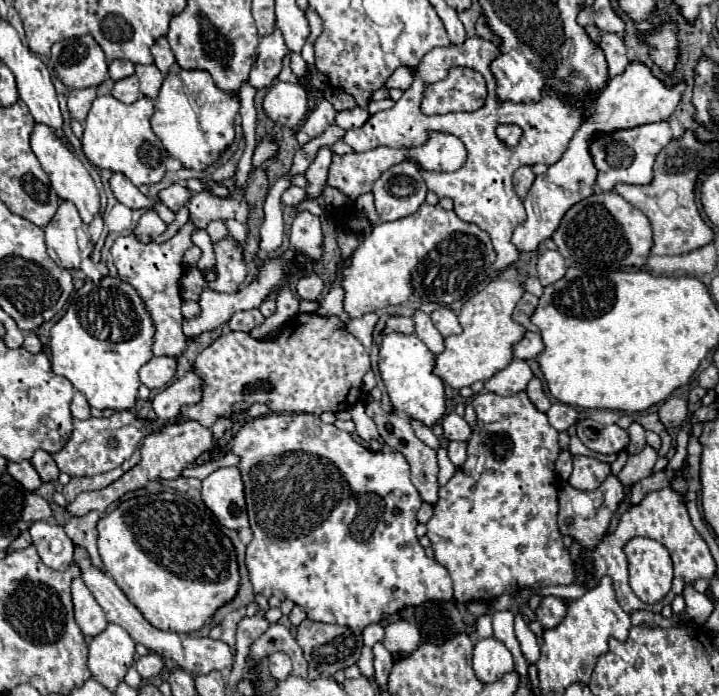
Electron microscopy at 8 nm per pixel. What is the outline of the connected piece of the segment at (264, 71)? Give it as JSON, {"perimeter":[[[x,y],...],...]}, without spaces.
{"perimeter":[[[275,28],[269,36],[261,38],[261,42],[259,42],[257,60],[249,72],[249,84],[255,90],[269,88],[281,72],[281,60],[285,54],[289,54],[289,50],[283,42],[281,32]]]}

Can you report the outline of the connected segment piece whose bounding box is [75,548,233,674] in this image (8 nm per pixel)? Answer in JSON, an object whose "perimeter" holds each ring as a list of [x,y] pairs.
{"perimeter":[[[75,548],[75,562],[77,566],[81,568],[81,578],[85,582],[85,586],[91,590],[91,594],[95,596],[95,600],[99,602],[99,606],[103,608],[105,616],[109,622],[113,624],[119,624],[121,628],[125,628],[131,638],[139,644],[143,644],[145,648],[149,648],[151,652],[163,656],[163,658],[169,658],[173,660],[179,668],[187,670],[187,672],[193,672],[193,674],[209,674],[213,670],[231,670],[231,664],[233,664],[233,654],[229,650],[229,646],[221,640],[211,640],[211,638],[193,638],[193,636],[185,636],[185,634],[175,634],[175,632],[163,632],[163,630],[157,630],[153,628],[145,618],[143,614],[129,602],[129,598],[121,592],[121,588],[113,582],[111,576],[99,572],[87,552],[83,548]]]}

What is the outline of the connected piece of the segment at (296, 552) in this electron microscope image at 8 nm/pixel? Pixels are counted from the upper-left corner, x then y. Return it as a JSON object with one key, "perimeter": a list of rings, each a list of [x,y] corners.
{"perimeter":[[[269,414],[255,420],[249,420],[233,440],[231,452],[241,458],[239,470],[245,482],[245,498],[251,504],[249,522],[253,530],[253,540],[247,546],[247,568],[255,594],[263,594],[265,598],[277,596],[279,600],[293,600],[301,606],[311,620],[321,620],[323,624],[341,624],[349,626],[353,634],[361,634],[361,630],[373,622],[381,622],[383,618],[407,608],[417,606],[425,600],[453,600],[453,588],[449,572],[433,558],[425,556],[423,546],[415,536],[415,514],[421,508],[423,500],[417,488],[409,478],[409,464],[399,452],[371,452],[357,444],[349,432],[335,428],[333,424],[323,424],[315,414]]]}

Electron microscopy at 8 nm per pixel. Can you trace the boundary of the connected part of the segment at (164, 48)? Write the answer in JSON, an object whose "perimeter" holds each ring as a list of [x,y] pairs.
{"perimeter":[[[159,38],[153,46],[151,46],[151,52],[153,52],[153,58],[155,58],[155,66],[161,70],[161,74],[165,76],[171,68],[171,64],[175,62],[175,56],[167,44],[167,38]]]}

